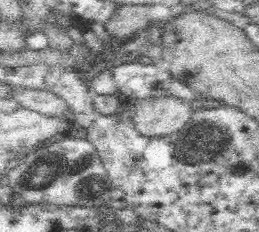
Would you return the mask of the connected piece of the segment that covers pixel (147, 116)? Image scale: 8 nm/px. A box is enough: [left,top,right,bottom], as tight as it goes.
[131,97,193,137]

